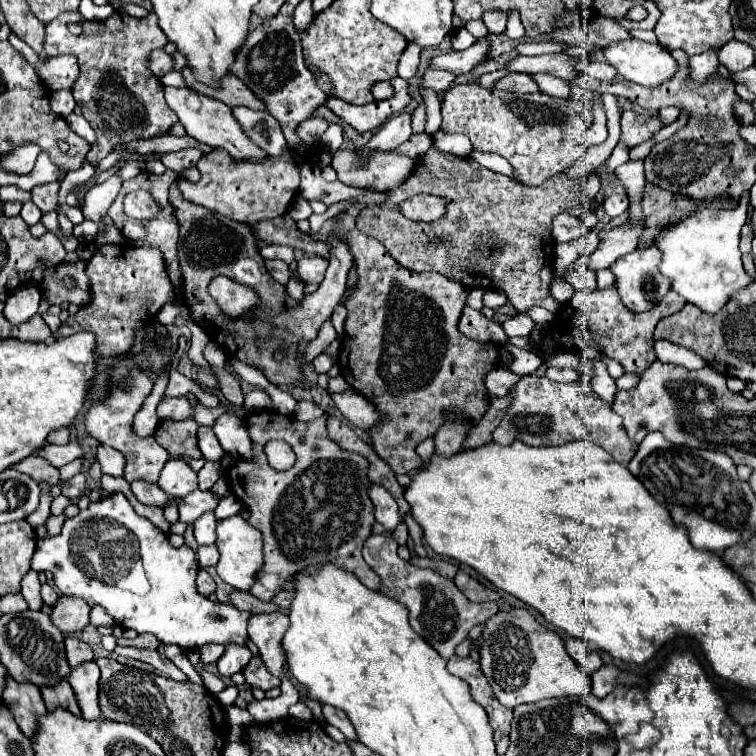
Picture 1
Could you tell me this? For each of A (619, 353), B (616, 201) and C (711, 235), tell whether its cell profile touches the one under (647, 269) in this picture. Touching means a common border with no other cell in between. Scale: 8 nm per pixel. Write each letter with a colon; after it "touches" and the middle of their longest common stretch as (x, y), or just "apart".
A: touches (640, 311)
B: apart
C: touches (658, 264)

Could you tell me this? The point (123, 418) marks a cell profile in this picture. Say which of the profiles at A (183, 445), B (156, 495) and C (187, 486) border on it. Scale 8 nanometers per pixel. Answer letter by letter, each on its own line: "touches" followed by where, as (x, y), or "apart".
A: touches (161, 445)
B: touches (144, 479)
C: touches (162, 469)

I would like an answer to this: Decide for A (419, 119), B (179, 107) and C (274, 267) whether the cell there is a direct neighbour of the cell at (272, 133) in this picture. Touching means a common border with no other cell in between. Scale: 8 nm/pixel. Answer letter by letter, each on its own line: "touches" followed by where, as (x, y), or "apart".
A: apart
B: touches (245, 134)
C: apart

